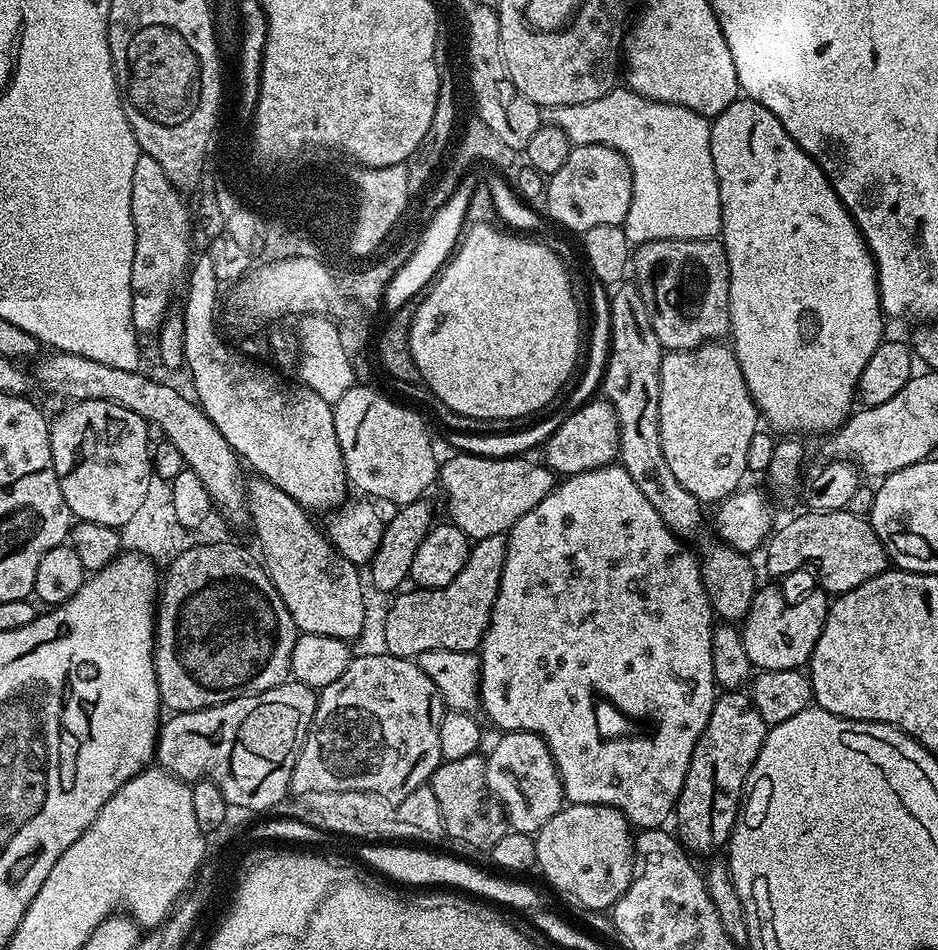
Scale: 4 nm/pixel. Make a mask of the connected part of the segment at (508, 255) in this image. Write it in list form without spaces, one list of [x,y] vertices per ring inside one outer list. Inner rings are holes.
[[[473,224],[463,233],[462,239],[459,241],[458,247],[452,252],[450,259],[444,264],[442,271],[436,276],[434,283],[427,289],[425,298],[421,304],[415,307],[415,313],[410,326],[409,332],[409,351],[413,356],[414,362],[417,363],[418,370],[421,372],[421,381],[424,384],[428,383],[428,388],[449,408],[452,412],[457,412],[460,416],[469,416],[472,420],[516,420],[519,416],[528,416],[531,412],[536,412],[539,408],[544,408],[556,395],[560,392],[560,387],[567,382],[572,376],[572,371],[576,368],[576,359],[578,361],[582,356],[582,342],[580,346],[580,308],[576,305],[576,296],[572,293],[572,280],[568,277],[568,268],[560,261],[560,256],[552,248],[547,248],[544,244],[539,244],[536,240],[527,240],[529,238],[524,234],[513,234],[511,231],[505,230],[500,226],[491,224]]]

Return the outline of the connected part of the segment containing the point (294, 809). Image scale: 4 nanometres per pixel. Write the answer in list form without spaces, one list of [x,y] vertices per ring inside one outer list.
[[[295,782],[288,785],[288,793],[277,805],[281,817],[294,818],[322,830],[343,836],[358,836],[360,840],[372,840],[391,835],[396,826],[398,801],[384,793],[368,788],[305,789],[296,788]]]

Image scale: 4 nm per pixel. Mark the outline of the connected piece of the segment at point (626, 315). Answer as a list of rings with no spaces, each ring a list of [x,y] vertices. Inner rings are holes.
[[[631,286],[632,288],[621,287],[619,289],[620,296],[613,295],[611,297],[611,314],[612,314],[612,343],[611,352],[608,358],[608,367],[604,372],[604,379],[602,383],[602,392],[606,397],[609,404],[611,404],[614,411],[616,411],[616,417],[620,423],[620,455],[618,457],[619,463],[627,470],[634,482],[638,482],[638,488],[642,490],[642,494],[646,494],[646,498],[649,499],[650,504],[658,510],[658,514],[667,523],[669,528],[681,538],[689,538],[688,536],[696,536],[700,532],[700,527],[704,524],[704,516],[700,513],[702,508],[701,501],[694,498],[694,494],[690,494],[690,490],[686,490],[686,486],[682,486],[682,482],[678,482],[678,478],[674,478],[674,473],[670,471],[670,466],[666,462],[666,454],[662,454],[662,434],[660,433],[660,357],[662,355],[662,349],[660,346],[660,339],[658,334],[654,334],[654,326],[652,325],[652,319],[648,313],[648,308],[644,304],[644,297],[641,296],[639,287]]]

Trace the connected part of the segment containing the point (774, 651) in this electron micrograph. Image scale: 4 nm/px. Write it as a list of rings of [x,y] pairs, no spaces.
[[[761,587],[756,593],[756,603],[748,613],[748,619],[742,624],[746,654],[753,665],[764,672],[803,669],[811,661],[814,646],[822,634],[829,603],[829,593],[823,590],[812,592],[791,604],[778,589]]]

